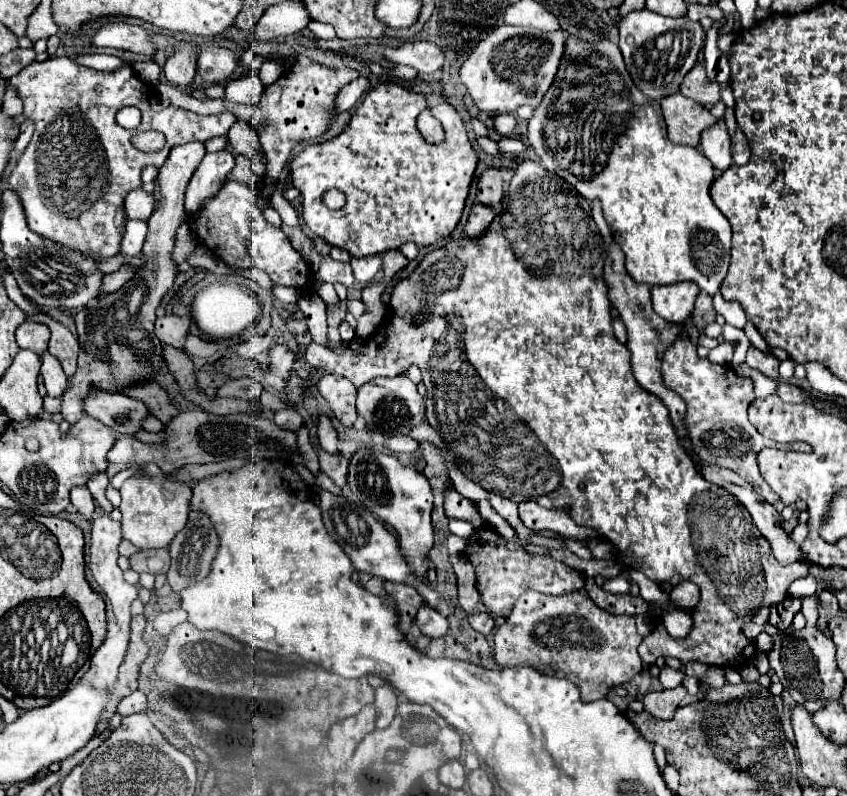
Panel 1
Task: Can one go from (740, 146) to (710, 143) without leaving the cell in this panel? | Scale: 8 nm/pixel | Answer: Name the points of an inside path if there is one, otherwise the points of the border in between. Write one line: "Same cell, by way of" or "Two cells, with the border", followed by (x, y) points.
Two cells, with the border (724, 118), (730, 136), (732, 136), (732, 158), (734, 161), (734, 166)

